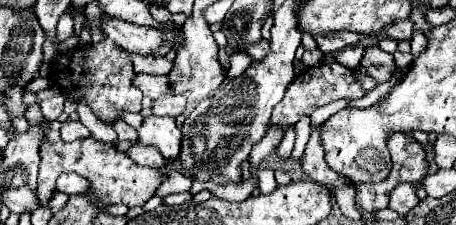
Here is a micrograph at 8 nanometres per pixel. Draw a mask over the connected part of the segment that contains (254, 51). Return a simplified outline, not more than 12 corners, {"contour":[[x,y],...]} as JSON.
{"contour":[[261,39],[257,45],[251,45],[247,51],[257,61],[265,59],[271,45]]}

